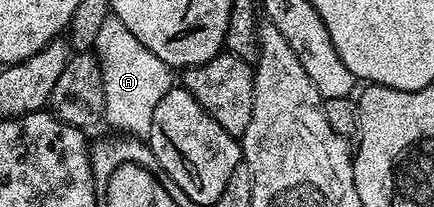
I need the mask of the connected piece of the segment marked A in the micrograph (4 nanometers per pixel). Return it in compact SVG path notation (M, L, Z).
M112 17L103 20L99 25L99 33L95 33L93 51L97 60L101 62L101 72L103 73L104 122L106 124L109 122L114 127L112 130L122 136L136 137L142 141L148 140L151 133L151 117L155 114L155 105L159 105L159 101L163 101L163 97L167 97L169 90L175 86L174 72L155 53L151 53L151 50L145 48L143 43L123 25L123 21Z

